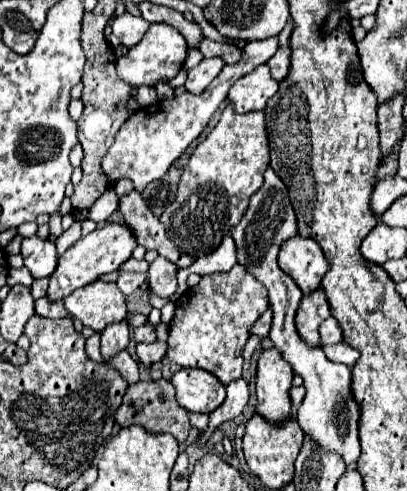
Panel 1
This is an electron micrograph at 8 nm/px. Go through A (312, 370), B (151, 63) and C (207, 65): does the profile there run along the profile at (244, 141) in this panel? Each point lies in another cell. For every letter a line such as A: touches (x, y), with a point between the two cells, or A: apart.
A: touches (249, 200)
B: apart
C: apart

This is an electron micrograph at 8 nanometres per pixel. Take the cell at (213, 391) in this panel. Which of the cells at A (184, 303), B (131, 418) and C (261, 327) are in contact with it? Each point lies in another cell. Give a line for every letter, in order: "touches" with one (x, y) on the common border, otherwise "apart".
A: touches (206, 371)
B: touches (175, 397)
C: apart

